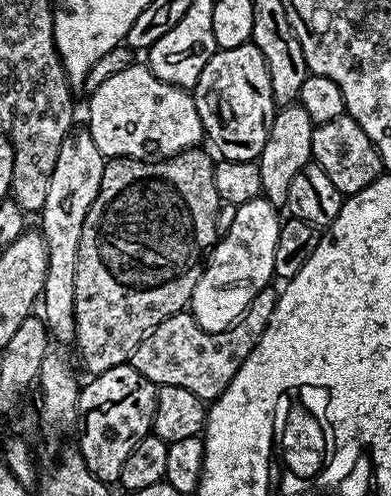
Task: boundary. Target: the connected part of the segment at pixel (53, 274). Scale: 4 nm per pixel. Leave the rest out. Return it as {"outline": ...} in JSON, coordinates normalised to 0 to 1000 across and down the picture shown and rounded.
{"outline":[[[220,256],[187,258],[159,288],[159,304],[148,304],[148,329],[138,329],[128,385],[118,385],[118,409],[100,431],[100,460],[123,500],[118,571],[107,593],[107,645],[141,685],[143,679],[174,692],[194,685],[189,554],[199,546],[199,482],[210,482],[210,450],[256,383],[269,323],[230,264]]]}

